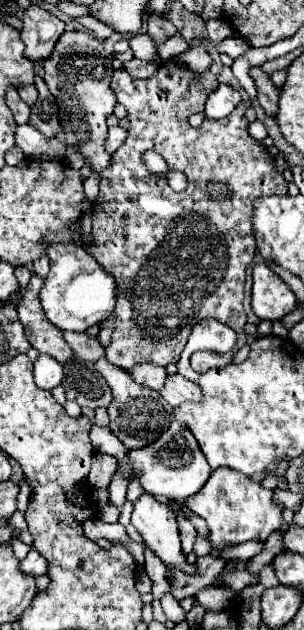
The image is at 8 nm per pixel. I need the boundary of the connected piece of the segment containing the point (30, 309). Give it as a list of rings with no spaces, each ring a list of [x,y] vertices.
[[[31,275],[31,281],[27,285],[25,295],[17,303],[19,321],[25,327],[29,343],[45,355],[55,357],[59,363],[65,363],[71,359],[71,347],[63,339],[63,331],[43,315],[41,303],[39,303],[39,291],[43,287],[43,279],[39,275]]]

